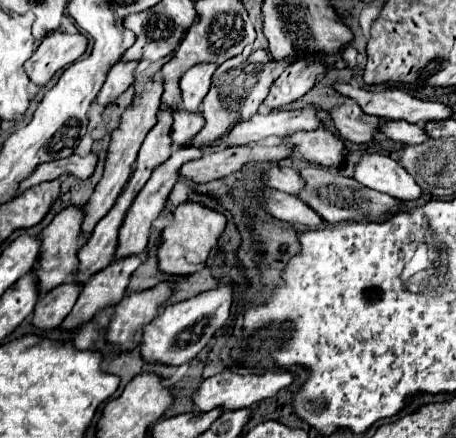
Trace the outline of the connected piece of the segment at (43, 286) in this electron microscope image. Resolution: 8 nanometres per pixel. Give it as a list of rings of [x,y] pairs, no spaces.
[[[71,205],[71,207],[65,207],[63,211],[59,211],[53,217],[53,221],[41,231],[41,239],[43,239],[43,243],[41,243],[41,257],[39,257],[39,261],[33,267],[33,273],[39,279],[39,291],[41,293],[47,293],[53,287],[57,287],[57,285],[67,283],[69,279],[73,279],[73,273],[79,267],[77,253],[89,241],[89,237],[81,229],[83,217],[85,217],[83,207],[73,207]]]

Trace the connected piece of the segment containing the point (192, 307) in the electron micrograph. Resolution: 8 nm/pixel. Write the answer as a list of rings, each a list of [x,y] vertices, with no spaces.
[[[221,283],[213,291],[205,291],[191,299],[167,305],[163,311],[163,317],[159,315],[145,329],[143,343],[141,343],[143,359],[161,361],[161,363],[169,363],[169,365],[181,365],[181,363],[193,359],[209,343],[209,339],[215,335],[215,331],[219,331],[227,323],[231,303],[233,303],[233,285]]]

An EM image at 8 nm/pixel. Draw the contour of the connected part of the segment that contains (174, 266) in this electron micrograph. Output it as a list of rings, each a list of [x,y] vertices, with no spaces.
[[[193,201],[179,205],[173,211],[173,215],[175,215],[175,221],[169,227],[165,227],[163,235],[161,235],[159,267],[171,275],[191,275],[205,265],[209,251],[213,247],[217,247],[219,235],[225,231],[227,219],[225,219],[225,215],[217,213],[215,209],[209,209],[209,207],[205,207],[201,203],[193,203]]]

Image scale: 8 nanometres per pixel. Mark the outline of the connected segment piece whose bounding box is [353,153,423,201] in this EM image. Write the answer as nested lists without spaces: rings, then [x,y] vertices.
[[[379,153],[365,155],[355,167],[353,177],[365,187],[389,193],[403,201],[413,201],[423,195],[423,189],[405,171],[405,167],[387,155],[379,155]]]

